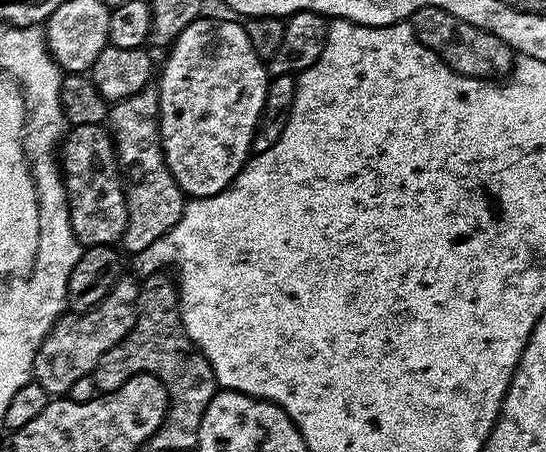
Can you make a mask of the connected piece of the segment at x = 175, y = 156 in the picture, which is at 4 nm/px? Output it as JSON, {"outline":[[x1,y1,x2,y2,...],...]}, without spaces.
{"outline":[[201,16,195,18,190,25,182,28,182,32,172,41,170,49,167,51,168,59,164,62,164,67,158,70,158,89,160,91,160,147,164,149,164,159,174,176,174,180,184,191,189,199,209,198,218,192,222,192,236,179,240,169,250,157,252,149,252,138,256,135,256,127,260,124,260,114,264,111,264,97,268,87,269,73,266,69,265,59,259,58,250,48,250,36,246,36,243,25,239,21,227,22,224,18,208,18]]}

